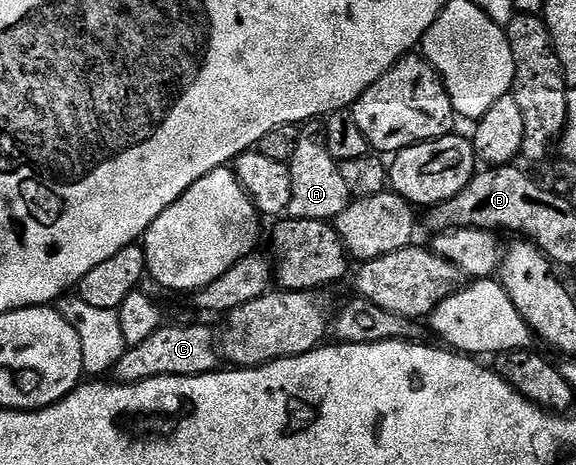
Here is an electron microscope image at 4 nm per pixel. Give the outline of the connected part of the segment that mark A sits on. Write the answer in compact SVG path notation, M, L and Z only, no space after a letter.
M300 132L297 151L293 151L293 159L289 162L293 179L293 199L289 199L286 216L297 219L317 219L334 222L335 218L345 211L353 198L349 187L345 187L345 178L341 176L339 162L329 155L326 132Z

